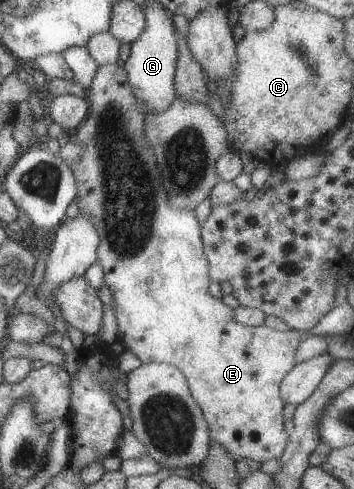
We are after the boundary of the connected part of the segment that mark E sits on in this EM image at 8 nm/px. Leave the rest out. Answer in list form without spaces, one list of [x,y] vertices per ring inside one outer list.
[[[117,63],[98,65],[87,90],[85,90],[85,99],[88,104],[86,117],[78,124],[71,136],[71,140],[79,143],[84,150],[81,153],[80,160],[70,166],[74,174],[76,184],[75,202],[79,213],[87,215],[94,224],[100,241],[96,248],[96,260],[103,269],[103,282],[111,291],[112,308],[115,322],[117,324],[116,336],[119,336],[119,342],[133,356],[136,356],[141,363],[155,361],[158,363],[167,363],[178,369],[186,378],[189,392],[193,400],[202,410],[203,418],[208,426],[209,438],[211,441],[221,445],[231,456],[234,462],[237,459],[251,459],[253,462],[261,464],[269,459],[278,459],[285,448],[288,434],[283,431],[283,416],[281,409],[285,405],[280,397],[278,389],[279,383],[287,371],[290,371],[295,364],[293,355],[295,350],[303,340],[308,337],[307,331],[298,331],[295,329],[285,329],[277,331],[261,324],[256,327],[250,327],[239,324],[233,316],[232,309],[225,305],[221,299],[215,298],[208,293],[208,262],[206,254],[202,249],[202,240],[200,235],[200,224],[195,218],[194,211],[185,209],[175,209],[168,204],[166,190],[161,186],[160,172],[156,165],[152,149],[147,146],[144,131],[145,110],[135,100],[131,85],[128,83],[124,68]]]

